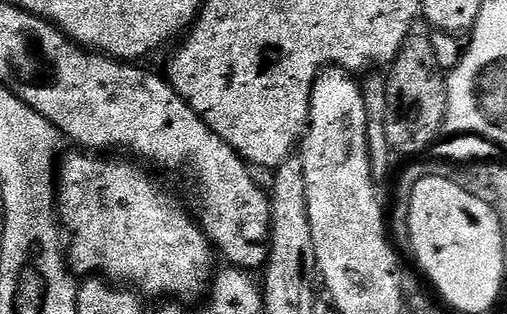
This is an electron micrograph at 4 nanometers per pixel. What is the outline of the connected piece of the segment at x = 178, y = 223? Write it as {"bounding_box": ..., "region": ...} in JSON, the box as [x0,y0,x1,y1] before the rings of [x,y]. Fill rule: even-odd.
{"bounding_box":[58,150,214,297],"region":[[[72,150],[72,153],[70,153],[69,156],[65,158],[65,160],[63,157],[63,159],[59,161],[59,164],[58,164],[58,216],[59,216],[59,219],[62,221],[63,231],[66,233],[66,256],[67,256],[67,259],[70,261],[71,271],[75,273],[77,277],[80,277],[80,278],[100,277],[109,282],[115,282],[117,285],[127,286],[129,289],[135,290],[137,293],[143,294],[145,297],[148,297],[148,296],[196,296],[199,294],[200,291],[203,290],[203,288],[205,291],[205,289],[209,287],[210,281],[213,279],[213,276],[214,276],[214,267],[212,268],[212,256],[214,257],[214,249],[212,247],[211,240],[208,239],[208,235],[204,233],[203,230],[201,230],[199,223],[197,223],[197,221],[193,219],[193,217],[192,217],[192,220],[190,217],[188,217],[188,212],[186,209],[183,208],[182,205],[180,205],[179,198],[176,196],[171,196],[171,194],[168,193],[167,190],[164,189],[163,186],[160,185],[159,182],[156,181],[154,177],[151,176],[151,174],[153,175],[153,173],[149,171],[147,167],[141,166],[139,163],[133,162],[131,159],[128,159],[128,158],[123,158],[124,160],[112,160],[112,159],[116,159],[116,158],[109,158],[107,155],[104,155],[104,154],[85,154],[83,151],[80,151],[80,150]]]}

